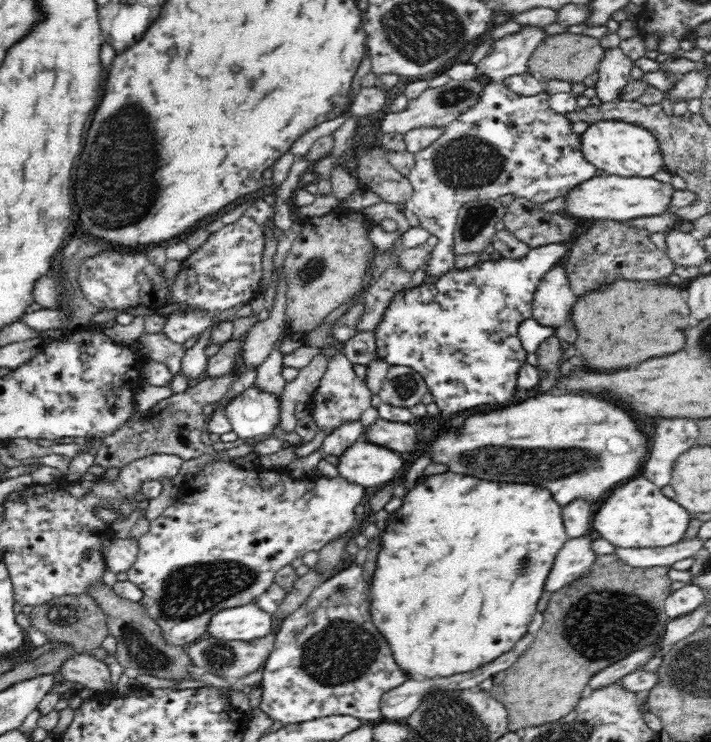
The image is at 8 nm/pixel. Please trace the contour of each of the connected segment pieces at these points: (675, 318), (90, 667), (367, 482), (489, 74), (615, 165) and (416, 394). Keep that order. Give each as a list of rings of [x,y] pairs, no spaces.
[[[618,278],[612,284],[598,286],[580,296],[572,306],[570,316],[578,332],[578,350],[582,358],[588,362],[588,366],[596,370],[616,370],[626,368],[628,364],[642,362],[646,358],[666,356],[680,350],[680,346],[684,344],[684,330],[690,326],[690,308],[682,298],[682,290],[670,284],[648,284],[644,280],[636,282]]]
[[[88,653],[72,654],[65,662],[61,662],[57,668],[57,673],[68,682],[84,684],[88,689],[96,692],[106,691],[112,686],[112,668],[107,667],[104,662],[90,657]]]
[[[356,441],[340,453],[335,466],[339,476],[366,490],[386,485],[398,476],[400,468],[404,466],[400,455],[401,453],[377,444]]]
[[[524,26],[523,31],[492,42],[486,56],[476,65],[478,75],[489,83],[504,83],[506,78],[528,73],[528,61],[546,35],[538,26]]]
[[[598,121],[589,124],[580,138],[583,157],[598,170],[604,170],[609,175],[648,178],[664,169],[658,143],[652,133],[629,122]]]
[[[391,364],[379,392],[381,400],[394,406],[408,407],[418,404],[429,391],[420,372],[401,364]]]

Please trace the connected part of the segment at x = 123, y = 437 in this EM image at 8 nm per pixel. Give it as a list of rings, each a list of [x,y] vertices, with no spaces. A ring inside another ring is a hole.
[[[235,369],[222,378],[206,378],[197,385],[188,387],[183,393],[160,400],[144,412],[134,411],[116,430],[100,438],[99,445],[95,447],[96,454],[93,455],[95,464],[110,470],[121,469],[133,460],[151,454],[173,454],[185,461],[207,454],[210,450],[200,439],[200,434],[207,428],[208,421],[208,418],[202,415],[202,407],[222,400],[237,376],[238,372]]]

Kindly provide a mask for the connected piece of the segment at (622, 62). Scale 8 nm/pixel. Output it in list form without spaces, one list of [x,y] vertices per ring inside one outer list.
[[[620,47],[605,49],[604,56],[599,62],[601,71],[595,86],[597,98],[601,98],[604,103],[620,99],[621,90],[632,80],[632,66],[633,60],[627,57]]]

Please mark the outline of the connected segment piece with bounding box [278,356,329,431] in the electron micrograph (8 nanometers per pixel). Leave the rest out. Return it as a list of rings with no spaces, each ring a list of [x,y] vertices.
[[[317,356],[308,366],[301,368],[296,380],[285,385],[283,392],[278,396],[280,400],[279,418],[283,428],[287,431],[294,431],[297,425],[297,418],[294,418],[293,410],[296,402],[309,403],[320,380],[328,368],[329,360]]]

